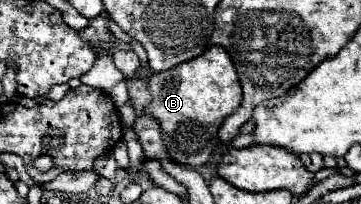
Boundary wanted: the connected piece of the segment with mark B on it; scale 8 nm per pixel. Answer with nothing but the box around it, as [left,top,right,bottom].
[149,47,243,167]

